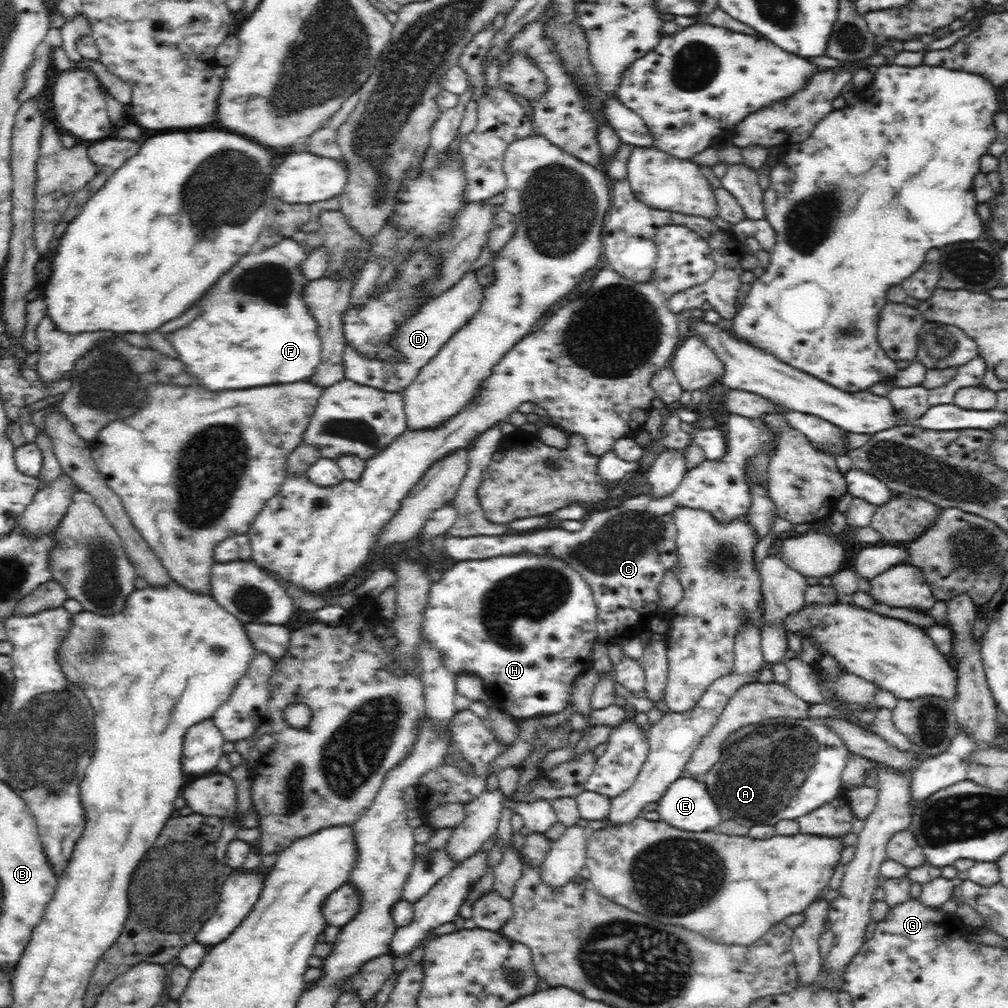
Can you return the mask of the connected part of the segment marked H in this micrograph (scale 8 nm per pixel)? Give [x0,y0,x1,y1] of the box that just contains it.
[420,554,599,719]

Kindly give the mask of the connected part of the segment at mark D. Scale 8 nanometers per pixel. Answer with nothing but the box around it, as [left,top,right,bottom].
[343,272,483,392]

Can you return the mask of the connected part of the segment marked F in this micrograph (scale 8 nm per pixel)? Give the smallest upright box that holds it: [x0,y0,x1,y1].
[167,237,321,390]

